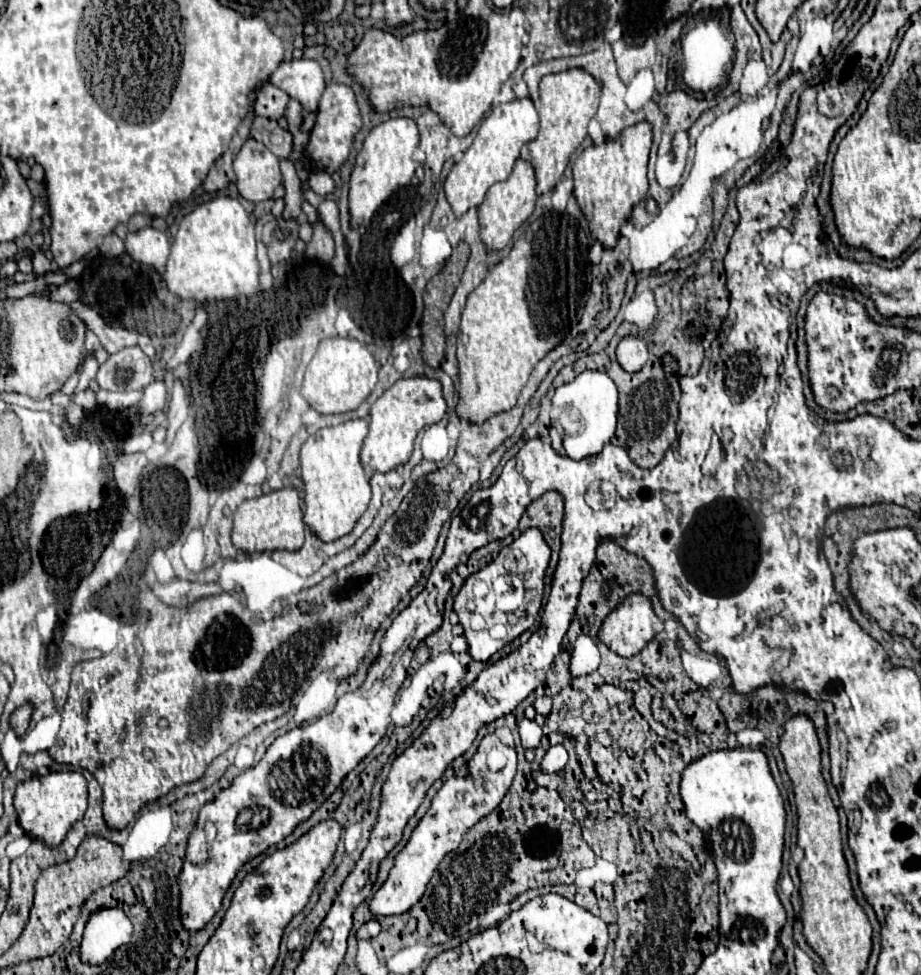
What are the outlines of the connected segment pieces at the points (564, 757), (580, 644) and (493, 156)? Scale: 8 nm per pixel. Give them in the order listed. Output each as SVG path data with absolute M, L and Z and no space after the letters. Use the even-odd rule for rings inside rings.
M554 745L544 755L542 771L544 773L558 773L566 767L566 763L568 763L568 751L564 749L564 745Z
M578 637L576 645L574 645L574 653L572 653L572 663L570 663L570 671L574 677L580 675L588 675L592 671L596 671L600 665L600 653L598 647L592 639L588 637Z
M530 99L502 103L496 109L492 109L492 113L482 121L470 149L464 153L460 163L456 163L450 175L446 177L444 191L456 217L462 217L470 207L480 207L490 185L508 179L516 159L520 157L522 145L534 141L538 137L538 129L540 129L538 113Z

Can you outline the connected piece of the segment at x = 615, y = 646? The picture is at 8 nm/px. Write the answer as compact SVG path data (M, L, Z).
M628 595L628 599L624 599L624 603L612 611L612 615L608 615L608 619L604 619L602 627L600 627L600 641L610 647L614 653L622 655L622 657L634 657L638 655L652 639L656 639L656 635L664 629L664 621L658 619L658 615L652 609L652 603L648 597L644 595Z

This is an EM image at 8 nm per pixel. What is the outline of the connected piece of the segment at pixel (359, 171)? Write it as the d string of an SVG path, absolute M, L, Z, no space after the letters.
M388 119L376 125L364 141L350 175L350 225L360 227L372 219L378 207L398 189L406 187L416 171L414 151L418 149L418 127L414 119Z

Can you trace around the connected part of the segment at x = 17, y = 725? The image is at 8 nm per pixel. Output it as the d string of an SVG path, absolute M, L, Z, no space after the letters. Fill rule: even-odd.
M24 703L22 707L18 707L12 717L10 717L10 727L16 731L16 735L24 735L28 729L28 723L32 719L34 713L34 705L32 703Z

